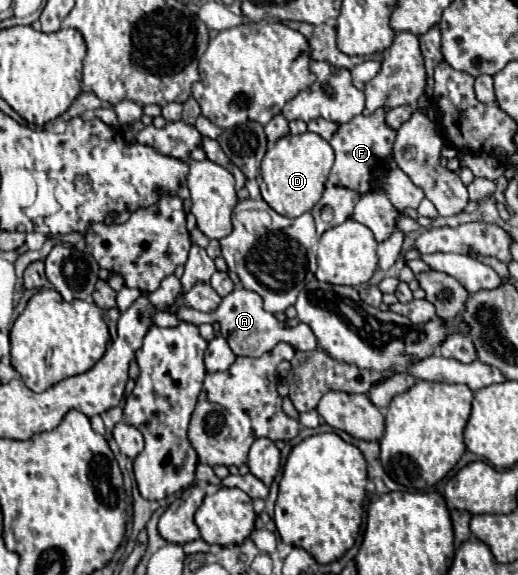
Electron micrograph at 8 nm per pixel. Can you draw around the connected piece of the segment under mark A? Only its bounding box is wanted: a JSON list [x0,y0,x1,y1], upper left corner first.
[178,288,317,358]

